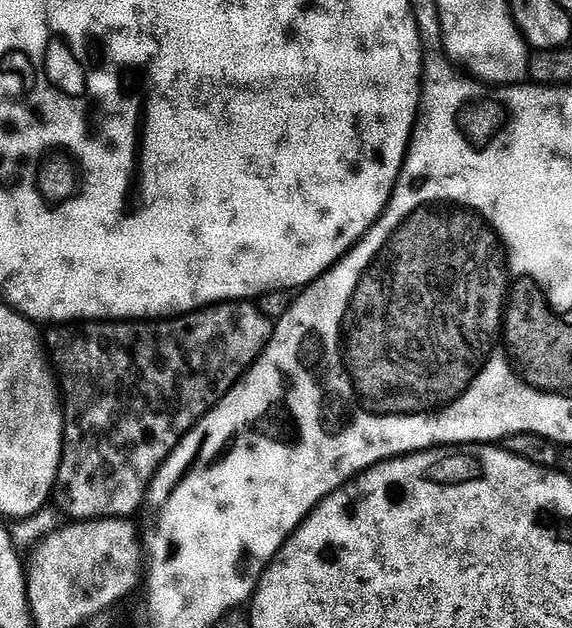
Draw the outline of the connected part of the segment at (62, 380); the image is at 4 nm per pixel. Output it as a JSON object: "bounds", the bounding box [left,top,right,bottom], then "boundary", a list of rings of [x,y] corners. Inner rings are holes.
{"bounds":[46,300,274,522],"boundary":[[[241,300],[239,302],[218,302],[214,306],[205,306],[203,310],[196,310],[193,314],[182,314],[175,318],[169,318],[167,320],[129,320],[127,322],[82,322],[79,324],[56,324],[51,327],[52,330],[49,334],[46,334],[46,350],[50,355],[50,365],[58,379],[58,385],[62,395],[62,405],[64,408],[64,451],[60,457],[60,477],[58,479],[59,493],[64,493],[64,510],[69,514],[69,519],[79,520],[81,522],[94,521],[102,518],[126,518],[131,519],[132,513],[139,508],[140,505],[145,505],[146,499],[150,494],[150,487],[156,480],[156,473],[160,471],[164,461],[173,454],[178,448],[178,444],[184,437],[205,418],[209,412],[211,412],[217,404],[223,400],[230,392],[230,388],[234,388],[236,383],[243,378],[244,373],[250,369],[253,364],[258,360],[258,356],[264,350],[264,345],[272,339],[272,328],[274,325],[273,319],[267,318],[262,311],[256,307],[257,303],[252,300]]]}

